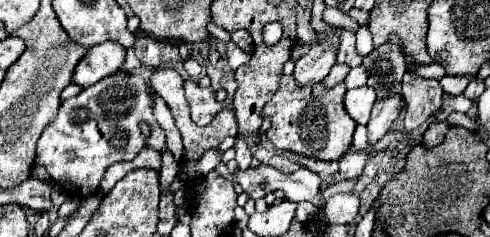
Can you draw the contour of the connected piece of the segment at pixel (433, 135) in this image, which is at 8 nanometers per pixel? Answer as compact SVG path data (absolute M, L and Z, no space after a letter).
M438 121L438 123L430 123L428 129L426 129L426 133L424 133L422 145L424 145L426 149L432 149L432 147L440 145L440 143L444 141L446 131L448 131L448 125L444 125L442 121Z

